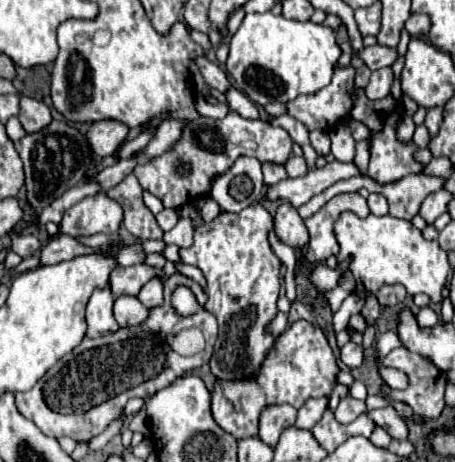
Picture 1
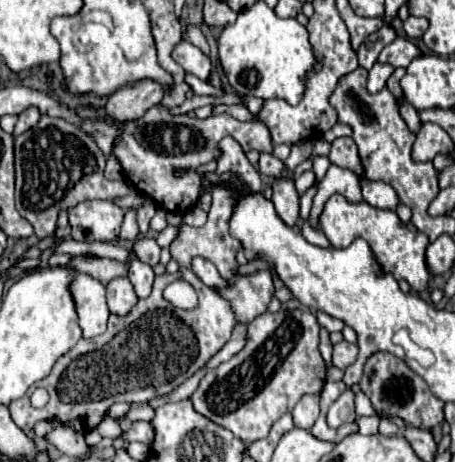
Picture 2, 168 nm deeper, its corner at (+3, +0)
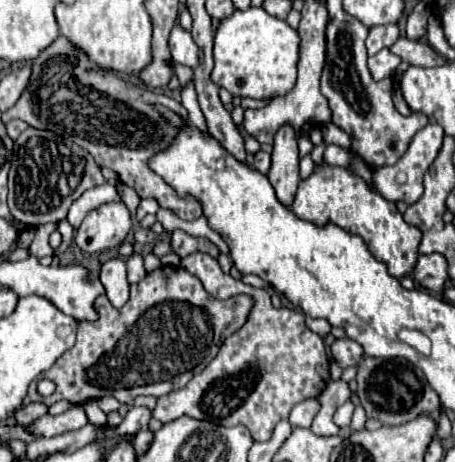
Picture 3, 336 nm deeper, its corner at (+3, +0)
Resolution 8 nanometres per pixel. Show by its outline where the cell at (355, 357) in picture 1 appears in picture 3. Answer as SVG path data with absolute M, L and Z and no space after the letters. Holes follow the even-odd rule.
M342 337L342 339L336 339L330 347L332 351L332 357L334 361L346 369L346 367L352 367L352 365L358 365L360 359L362 359L362 345L348 339L348 337Z

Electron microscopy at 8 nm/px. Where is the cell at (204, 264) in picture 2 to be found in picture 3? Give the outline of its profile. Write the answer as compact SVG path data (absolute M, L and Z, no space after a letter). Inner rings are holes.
M188 255L182 259L182 267L196 275L210 295L230 299L246 293L254 297L254 307L244 327L224 341L216 359L202 373L194 375L186 387L170 391L170 395L158 399L152 415L162 423L188 415L192 419L210 421L224 427L244 425L252 433L254 441L266 441L270 439L276 423L280 419L288 419L294 405L318 397L326 387L330 379L330 363L324 341L318 333L306 327L304 313L288 307L272 307L270 295L264 289L232 279L220 269L212 255Z

